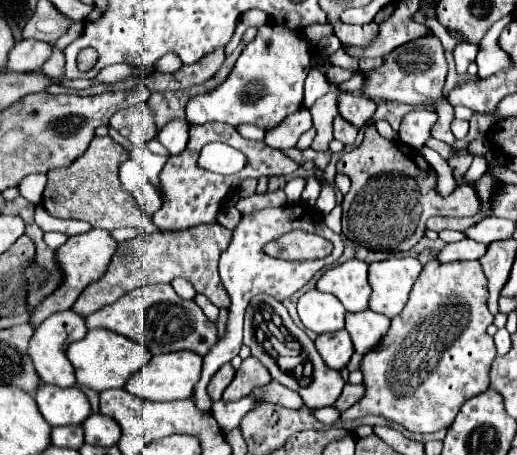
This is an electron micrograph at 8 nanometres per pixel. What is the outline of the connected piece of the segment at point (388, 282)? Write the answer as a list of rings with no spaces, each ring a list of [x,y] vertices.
[[[393,257],[369,265],[369,285],[373,289],[369,309],[389,319],[399,315],[407,295],[419,279],[423,265],[415,257]]]

